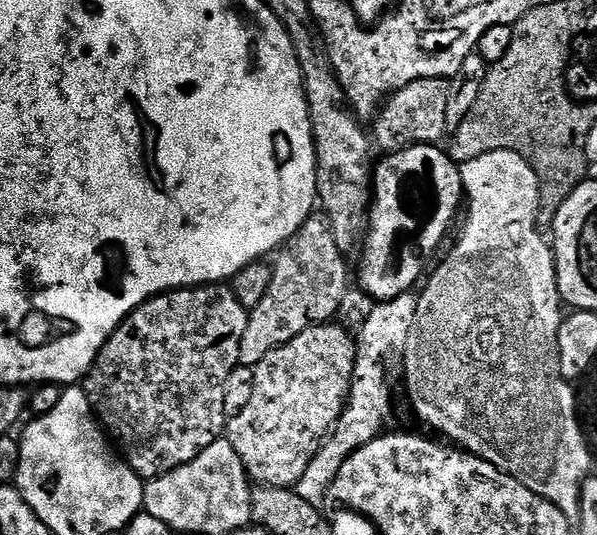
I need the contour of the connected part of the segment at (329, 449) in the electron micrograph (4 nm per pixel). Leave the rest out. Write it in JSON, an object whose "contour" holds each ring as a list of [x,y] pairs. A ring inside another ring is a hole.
{"contour":[[[413,292],[400,294],[389,302],[377,302],[374,307],[374,310],[366,316],[361,331],[356,331],[355,334],[357,343],[355,368],[341,419],[321,443],[295,487],[297,494],[303,496],[307,504],[315,507],[320,507],[324,503],[327,488],[333,483],[335,476],[339,476],[339,468],[343,468],[346,460],[371,440],[381,437],[386,429],[385,421],[393,410],[393,394],[389,391],[389,378],[385,375],[385,357],[392,352],[393,346],[404,347],[409,329],[415,324],[417,294]]]}

